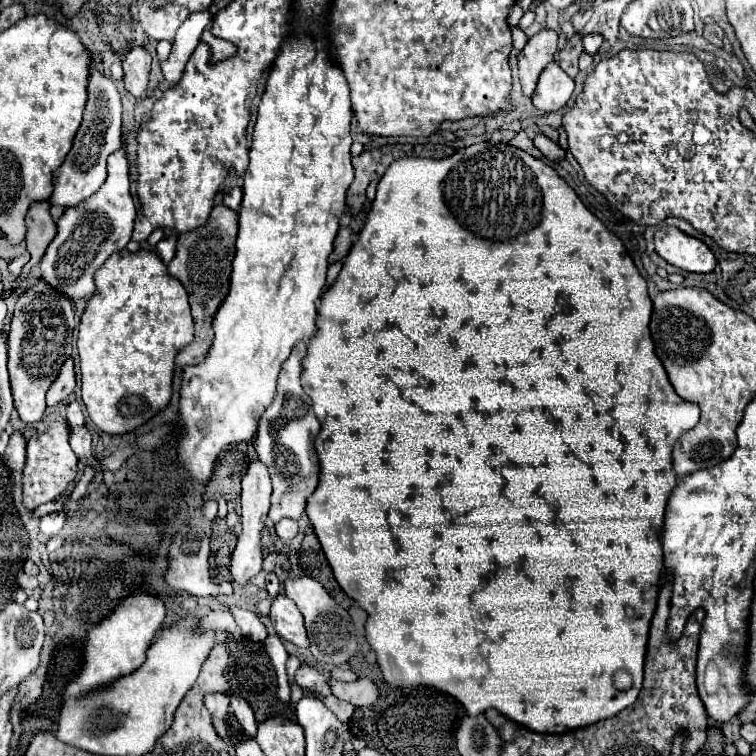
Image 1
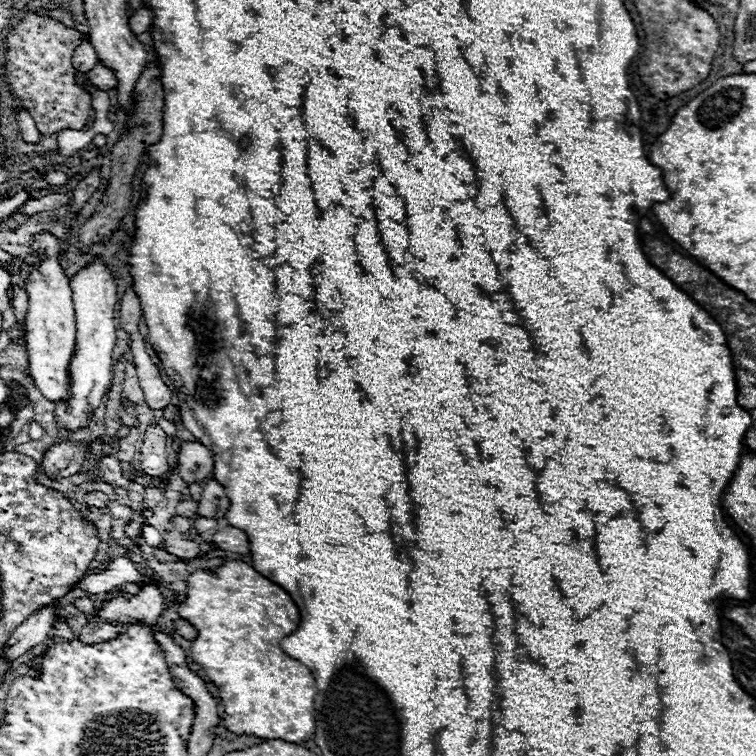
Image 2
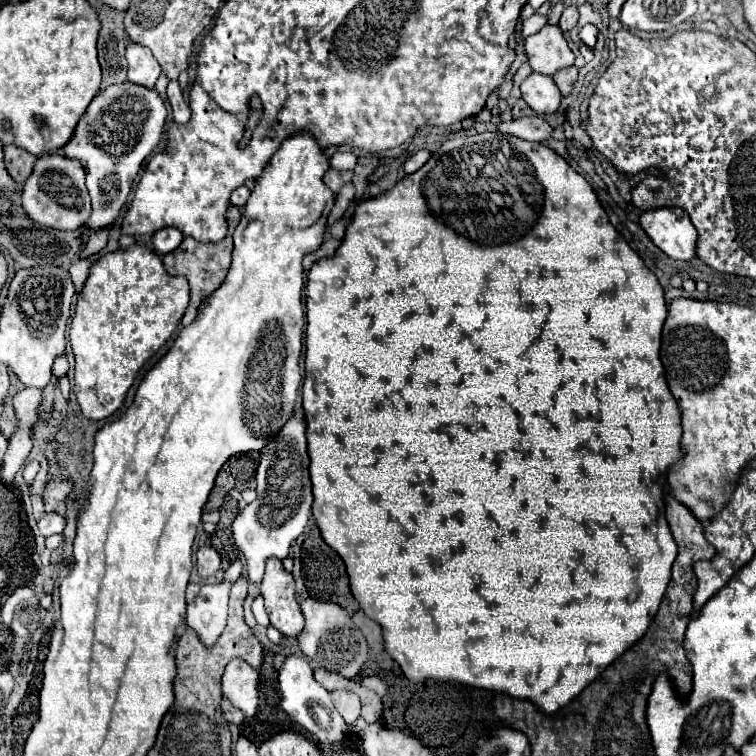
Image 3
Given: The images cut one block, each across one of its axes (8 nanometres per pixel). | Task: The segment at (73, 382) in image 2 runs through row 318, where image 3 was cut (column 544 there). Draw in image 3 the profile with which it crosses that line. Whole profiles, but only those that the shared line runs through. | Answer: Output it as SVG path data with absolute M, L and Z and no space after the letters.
M536 72L530 74L522 82L522 98L540 116L556 112L560 106L560 100L562 100L560 90L556 88L554 80L550 76L542 76Z

